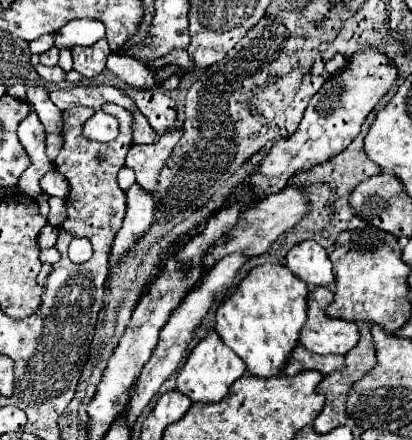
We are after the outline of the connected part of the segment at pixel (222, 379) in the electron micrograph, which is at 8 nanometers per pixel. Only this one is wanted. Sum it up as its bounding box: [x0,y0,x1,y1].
[177,332,245,404]

